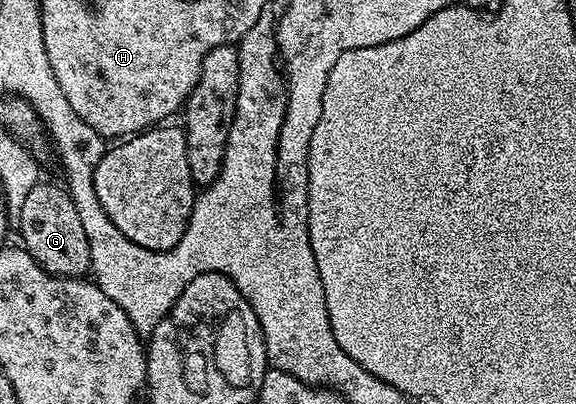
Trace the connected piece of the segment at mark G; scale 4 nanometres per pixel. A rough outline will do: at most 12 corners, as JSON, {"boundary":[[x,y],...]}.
{"boundary":[[40,183],[20,244],[56,277],[84,278],[91,251],[68,189]]}

